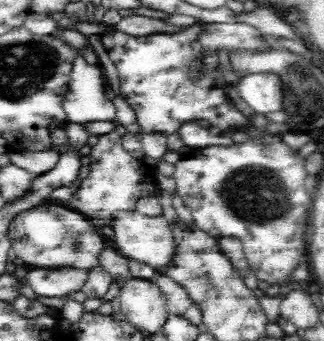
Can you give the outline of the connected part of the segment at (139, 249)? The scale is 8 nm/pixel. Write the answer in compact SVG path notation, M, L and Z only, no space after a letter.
M114 211L110 215L112 231L114 231L114 241L116 241L116 251L120 257L136 263L150 265L158 275L164 273L166 265L170 265L170 259L174 257L174 239L170 231L170 223L164 219L164 213L160 217L146 217L142 213L134 211Z

